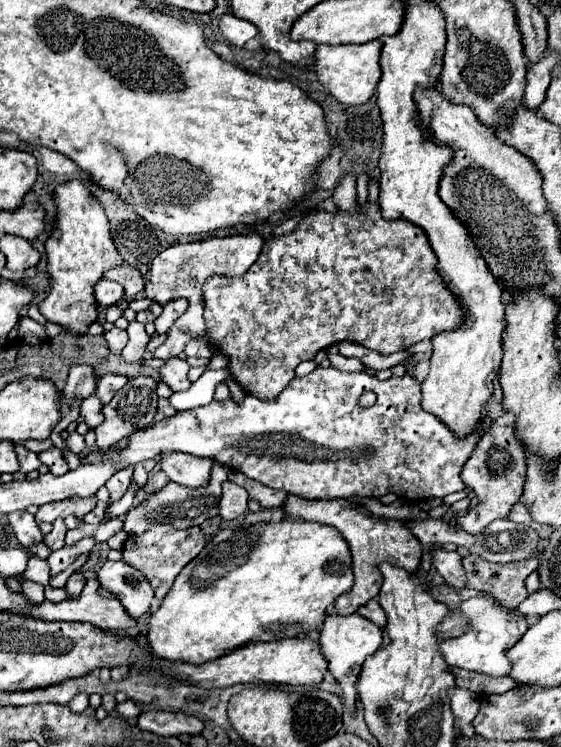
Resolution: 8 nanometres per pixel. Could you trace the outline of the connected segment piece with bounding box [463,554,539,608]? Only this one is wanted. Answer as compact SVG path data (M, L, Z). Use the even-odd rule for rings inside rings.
M471 554L463 558L463 568L467 572L467 586L473 590L489 592L501 604L517 608L525 598L525 578L539 566L537 558L509 564L489 564L479 556Z

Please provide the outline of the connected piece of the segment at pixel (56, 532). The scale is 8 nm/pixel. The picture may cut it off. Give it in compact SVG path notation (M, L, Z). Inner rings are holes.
M55 520L53 522L53 530L45 536L45 546L49 550L59 550L65 546L65 532L67 532L67 526L63 524L63 520Z

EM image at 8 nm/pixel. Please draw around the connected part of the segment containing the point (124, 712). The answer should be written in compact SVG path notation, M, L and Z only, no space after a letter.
M125 700L125 702L119 702L119 704L117 704L117 712L119 712L121 716L125 716L125 718L131 718L131 716L139 716L139 714L141 714L141 708L139 708L135 702Z

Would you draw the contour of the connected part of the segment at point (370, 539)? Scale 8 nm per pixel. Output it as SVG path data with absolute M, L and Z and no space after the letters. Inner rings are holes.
M287 496L287 500L283 502L281 508L285 512L285 518L299 518L299 520L307 520L307 522L321 522L321 524L333 526L347 540L351 558L353 558L355 582L353 582L351 592L345 592L343 596L339 596L335 600L335 610L343 616L357 612L357 608L361 604L365 604L367 600L371 600L379 594L379 588L383 582L383 576L377 570L379 562L389 562L393 566L407 568L409 572L417 572L423 548L421 548L419 540L413 536L411 528L401 520L375 516L363 504L355 504L351 500L319 500L319 502L315 502L315 500L305 500L299 496Z

